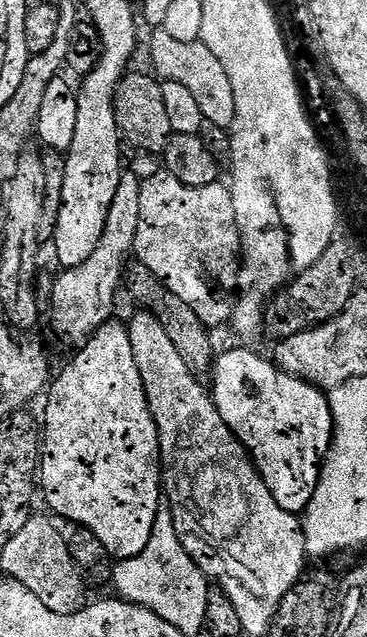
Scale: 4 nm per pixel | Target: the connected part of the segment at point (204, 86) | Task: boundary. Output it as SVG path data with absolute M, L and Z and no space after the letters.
M164 31L157 32L151 41L151 65L163 81L182 83L197 98L204 121L217 123L217 127L230 130L233 119L237 115L237 99L233 99L233 83L229 83L229 75L225 75L225 67L221 67L221 59L209 51L202 41L181 43Z

